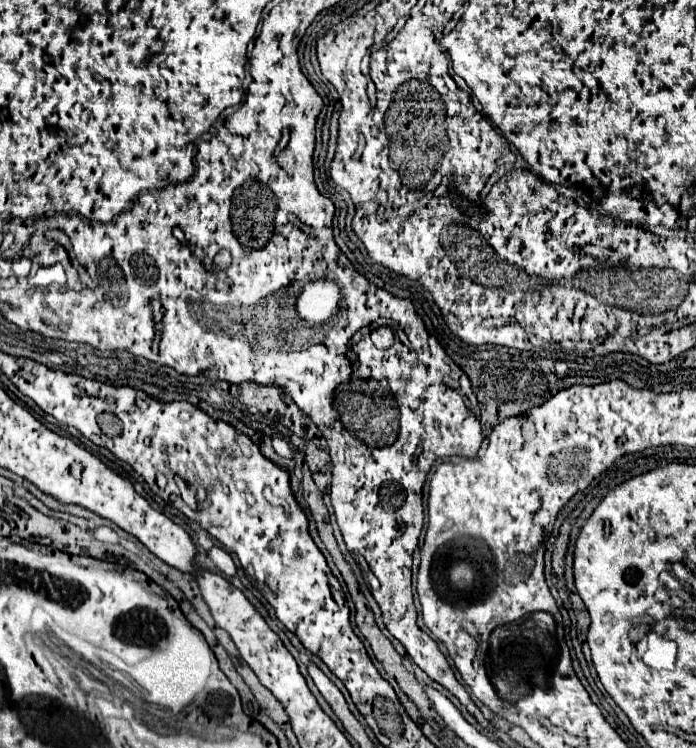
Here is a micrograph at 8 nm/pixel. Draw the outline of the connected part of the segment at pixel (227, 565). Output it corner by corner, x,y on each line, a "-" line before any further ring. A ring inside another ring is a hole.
211,548
209,550
209,558
217,564
217,568
227,576
227,578
231,578
231,576
235,576
235,572
237,572
237,568
235,568
235,562
233,562
233,558
225,552
225,550
221,550
221,548

